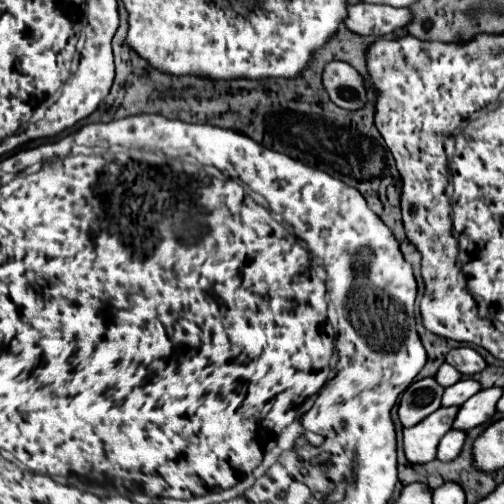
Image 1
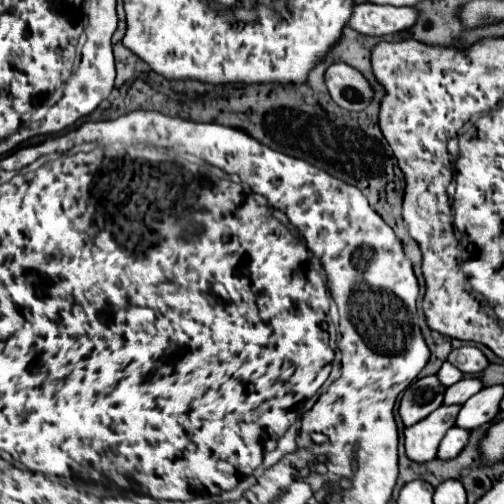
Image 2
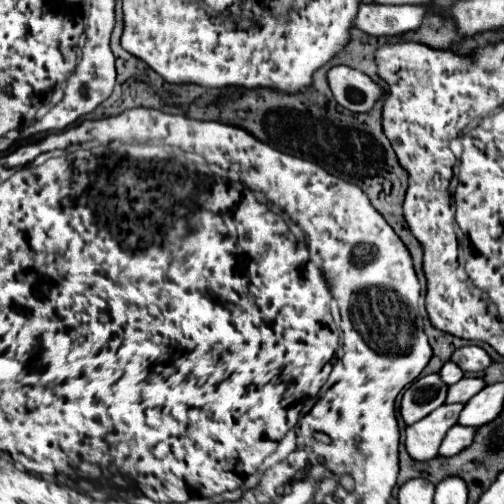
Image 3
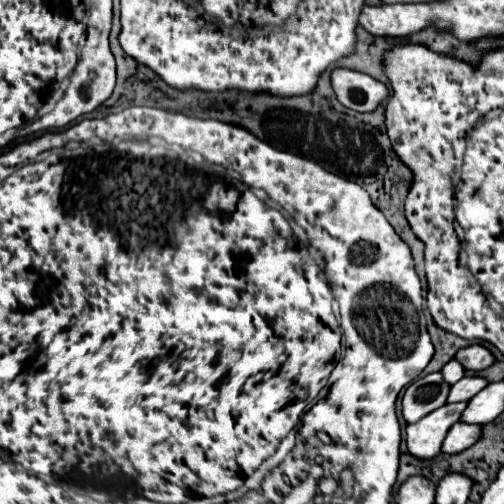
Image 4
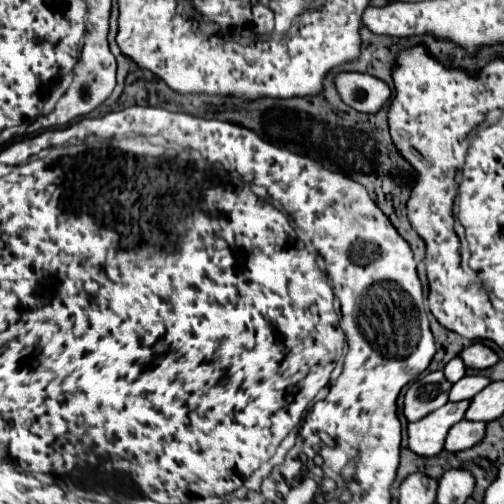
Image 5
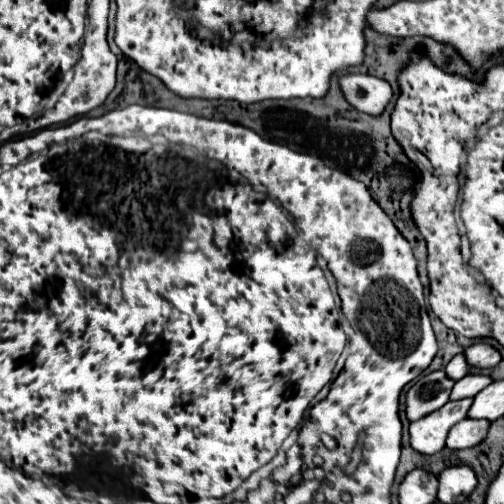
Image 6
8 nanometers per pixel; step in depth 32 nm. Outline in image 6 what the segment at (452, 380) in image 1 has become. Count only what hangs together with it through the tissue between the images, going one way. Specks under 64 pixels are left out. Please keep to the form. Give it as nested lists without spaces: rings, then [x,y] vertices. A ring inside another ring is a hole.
[[[458,354],[458,356],[454,356],[450,362],[448,362],[448,366],[444,368],[444,372],[446,372],[446,376],[450,378],[450,380],[460,380],[460,378],[464,378],[466,374],[468,374],[468,362],[464,360],[464,356],[462,354]]]

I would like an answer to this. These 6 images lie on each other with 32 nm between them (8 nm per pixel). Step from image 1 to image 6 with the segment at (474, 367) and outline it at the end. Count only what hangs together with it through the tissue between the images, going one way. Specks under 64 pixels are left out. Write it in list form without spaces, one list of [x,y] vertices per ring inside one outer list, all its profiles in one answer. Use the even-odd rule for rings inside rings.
[[[478,342],[478,344],[472,344],[470,348],[466,348],[464,356],[466,356],[466,362],[476,368],[494,368],[500,362],[498,350],[484,342]]]

